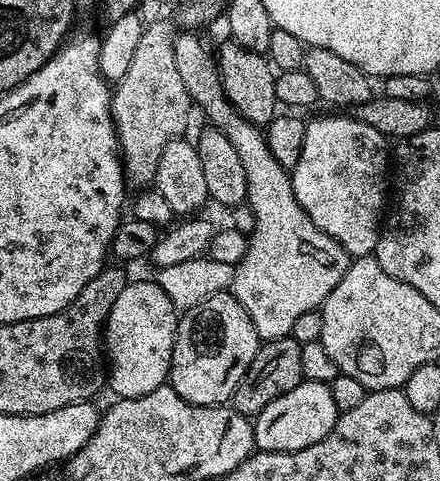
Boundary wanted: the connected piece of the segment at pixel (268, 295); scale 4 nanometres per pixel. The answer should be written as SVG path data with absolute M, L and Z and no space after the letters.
M182 32L175 39L175 67L183 78L183 87L187 87L190 102L197 105L209 116L208 124L218 129L231 139L239 159L243 162L243 171L247 171L247 209L253 212L253 237L248 238L249 246L243 259L233 270L231 292L233 298L247 311L251 323L255 327L258 338L262 342L274 341L280 337L288 337L295 327L295 319L307 315L312 309L320 310L331 295L331 291L343 279L351 256L331 235L325 234L312 222L303 207L296 201L292 187L290 170L284 169L279 159L271 151L264 132L258 126L252 125L229 101L223 87L221 77L217 74L217 63L212 52L208 53L199 41L193 41L189 33Z

